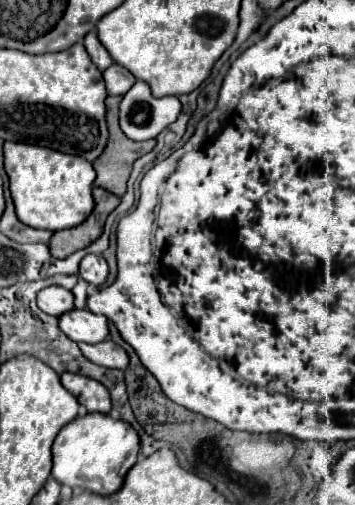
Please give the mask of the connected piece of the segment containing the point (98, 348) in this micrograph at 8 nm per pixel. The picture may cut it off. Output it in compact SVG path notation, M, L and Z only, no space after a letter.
M104 340L104 342L98 342L98 344L78 344L82 354L98 364L98 366L104 366L104 368L120 368L120 370L126 370L128 366L128 354L124 352L122 346L114 344L112 340Z

